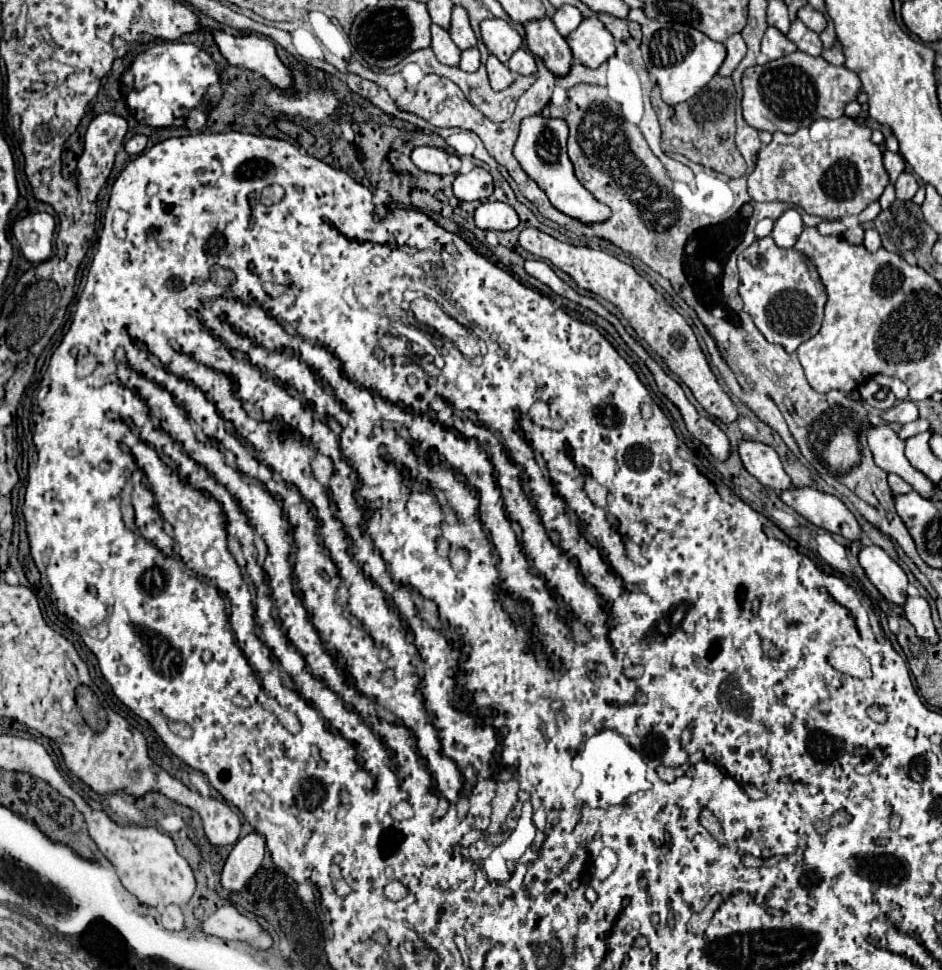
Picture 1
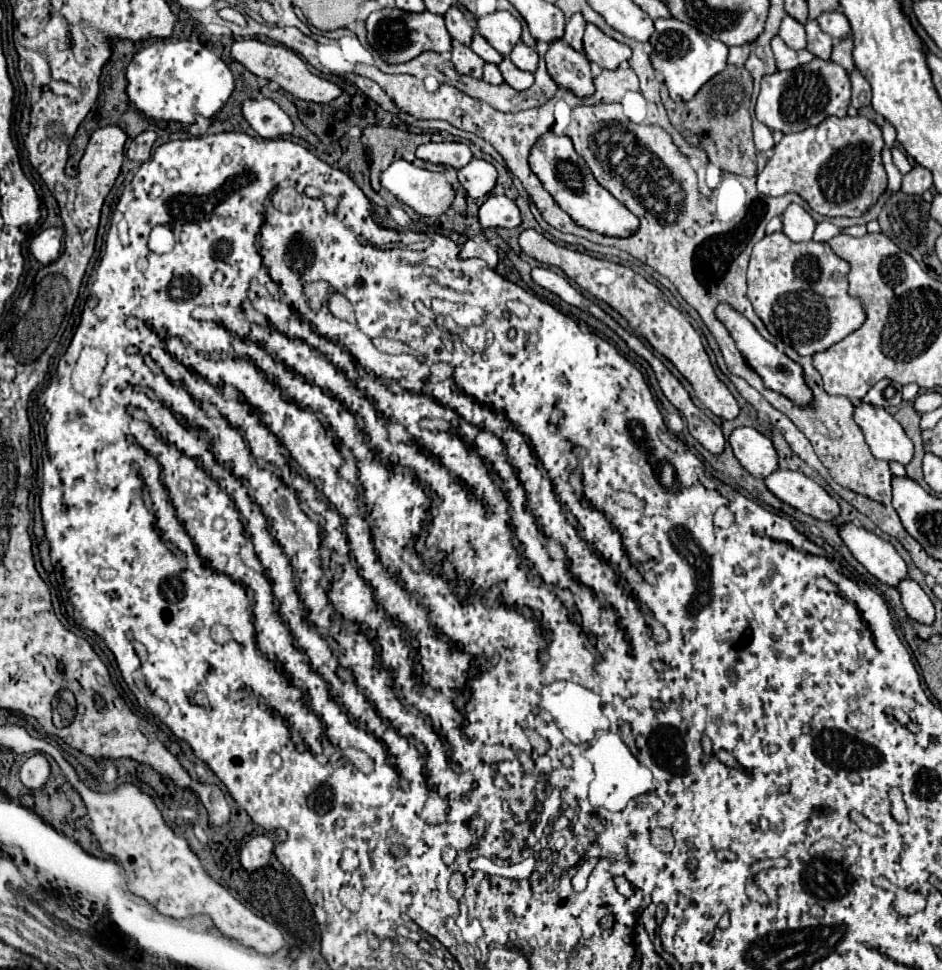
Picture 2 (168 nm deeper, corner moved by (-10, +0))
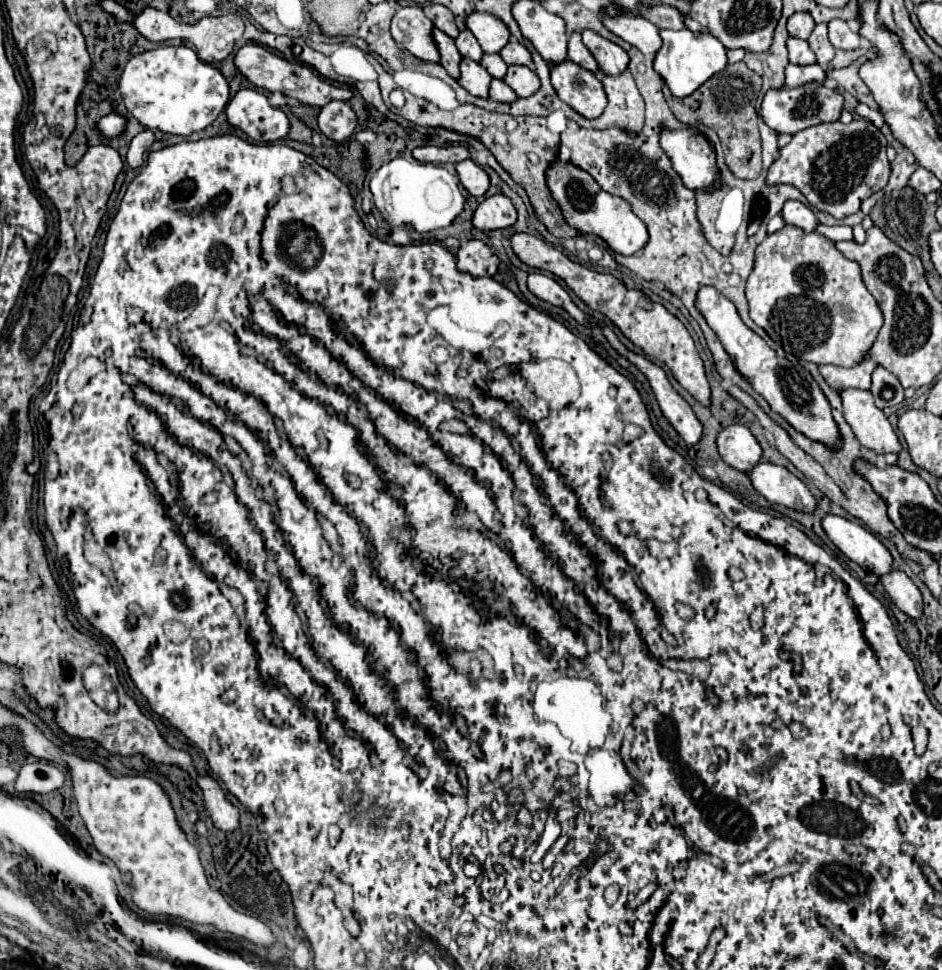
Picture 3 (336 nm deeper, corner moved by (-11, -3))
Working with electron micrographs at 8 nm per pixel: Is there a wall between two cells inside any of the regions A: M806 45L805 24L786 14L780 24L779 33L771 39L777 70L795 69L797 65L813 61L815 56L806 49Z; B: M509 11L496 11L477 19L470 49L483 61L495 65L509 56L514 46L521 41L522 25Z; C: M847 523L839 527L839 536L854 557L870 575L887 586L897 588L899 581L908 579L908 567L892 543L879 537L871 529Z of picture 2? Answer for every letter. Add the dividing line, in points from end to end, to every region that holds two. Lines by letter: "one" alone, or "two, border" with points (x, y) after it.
A: two, border (777, 33), (790, 47), (796, 49), (805, 48)
B: two, border (476, 30), (490, 43), (503, 56)
C: one

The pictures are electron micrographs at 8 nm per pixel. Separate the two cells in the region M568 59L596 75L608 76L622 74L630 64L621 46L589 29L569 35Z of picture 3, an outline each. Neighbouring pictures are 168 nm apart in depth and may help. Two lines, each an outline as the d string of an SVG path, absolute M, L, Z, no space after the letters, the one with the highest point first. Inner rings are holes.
M583 30L580 33L583 44L595 58L601 74L618 76L628 70L630 58L621 46L603 38L593 30Z
M573 32L569 35L568 59L578 64L579 67L585 68L585 70L589 70L596 75L601 74L595 58L583 44L580 32Z

